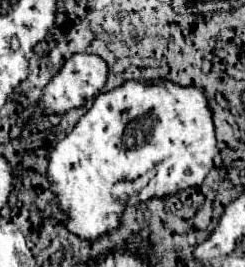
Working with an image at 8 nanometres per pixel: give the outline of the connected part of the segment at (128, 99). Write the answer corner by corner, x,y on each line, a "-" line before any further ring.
130,80
120,88
98,94
92,108
78,120
74,130
52,148
48,156
46,180
50,184
54,204
66,216
64,228
84,242
94,242
96,238
120,228
124,206
114,200
114,184
144,178
144,188
140,190
140,196
132,200
132,206
142,204
150,198
168,198
172,194
184,192
186,188
202,184
208,170
214,166
214,148
216,138
212,110
208,108
208,100
204,98
204,92
200,88
184,88
172,82
142,84

